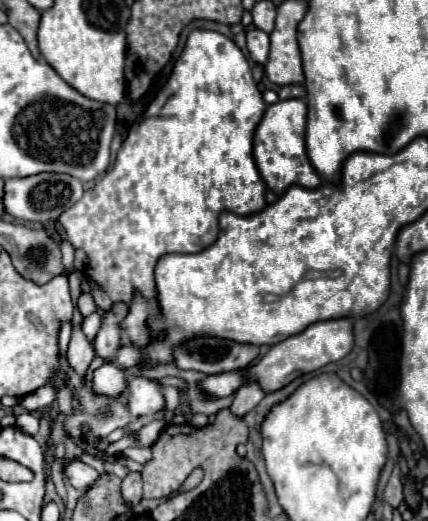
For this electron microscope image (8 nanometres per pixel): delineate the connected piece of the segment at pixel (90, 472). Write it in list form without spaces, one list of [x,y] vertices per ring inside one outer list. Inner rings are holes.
[[[74,459],[72,463],[68,463],[68,469],[64,469],[64,471],[66,471],[66,477],[68,477],[70,485],[76,487],[76,489],[88,489],[100,475],[96,469],[88,467],[80,459]]]

